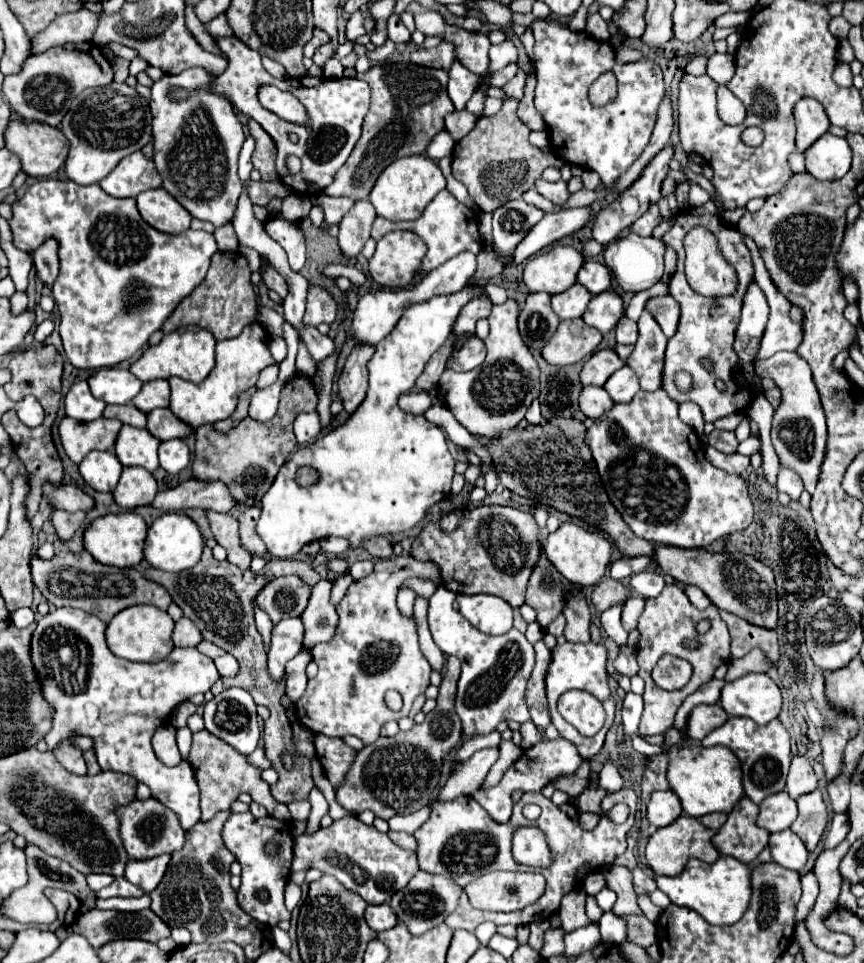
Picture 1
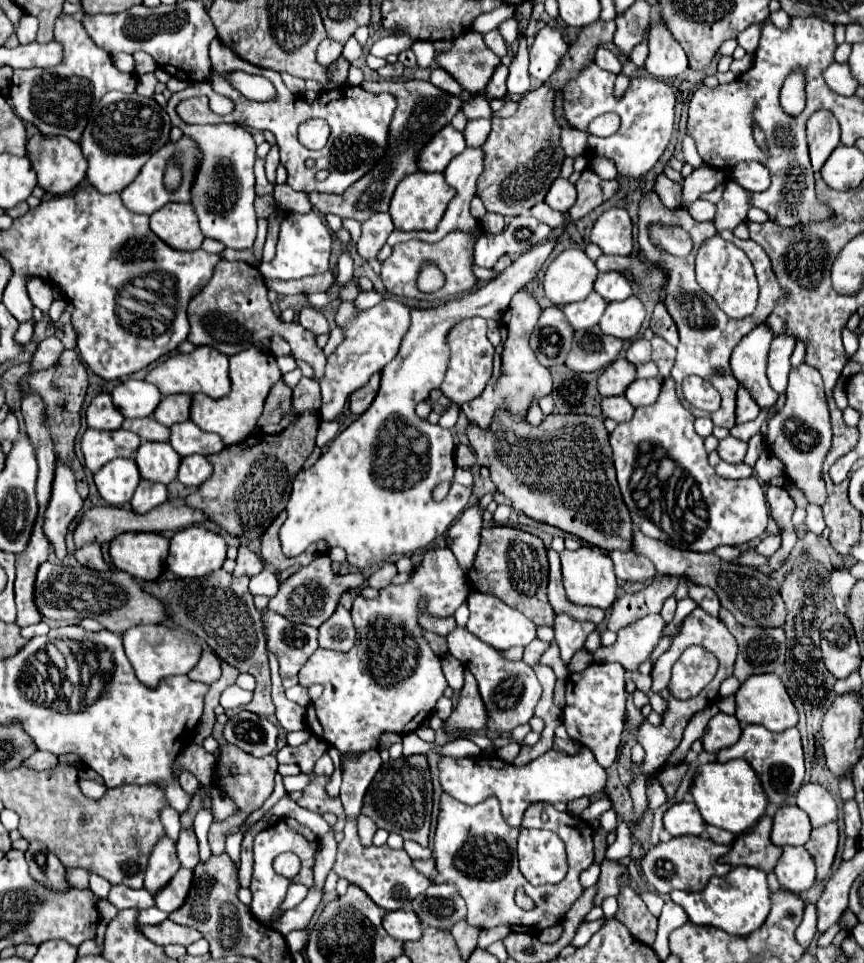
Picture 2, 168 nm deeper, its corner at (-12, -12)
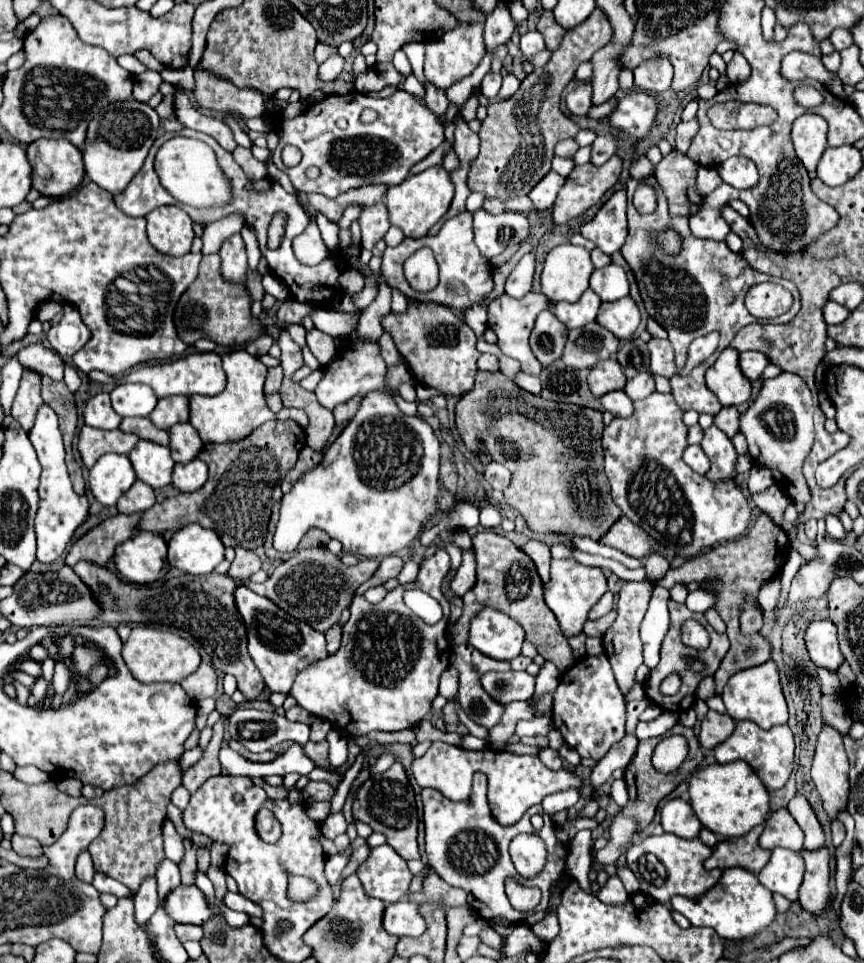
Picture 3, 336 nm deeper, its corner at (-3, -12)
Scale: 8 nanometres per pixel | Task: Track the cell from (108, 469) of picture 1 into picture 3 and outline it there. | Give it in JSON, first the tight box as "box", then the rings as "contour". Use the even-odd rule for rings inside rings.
{"box":[89,454,137,506],"contour":[[[105,454],[89,472],[89,488],[103,506],[115,506],[117,500],[137,480],[127,456]]]}

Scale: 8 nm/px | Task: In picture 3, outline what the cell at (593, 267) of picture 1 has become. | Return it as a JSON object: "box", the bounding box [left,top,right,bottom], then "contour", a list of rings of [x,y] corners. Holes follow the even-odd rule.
{"box":[589,264,629,302],"contour":[[[609,264],[605,268],[599,268],[591,274],[589,288],[603,300],[613,302],[619,298],[625,298],[629,294],[629,282],[625,276],[625,270],[617,264]]]}

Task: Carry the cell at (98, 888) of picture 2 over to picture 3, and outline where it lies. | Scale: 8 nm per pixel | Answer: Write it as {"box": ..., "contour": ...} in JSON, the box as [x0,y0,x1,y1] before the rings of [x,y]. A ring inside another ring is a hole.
{"box":[77,852,95,884],"contour":[[[83,852],[77,860],[77,878],[81,882],[87,882],[91,884],[93,882],[93,876],[95,876],[95,868],[93,868],[93,862],[91,862],[91,856],[89,852]]]}

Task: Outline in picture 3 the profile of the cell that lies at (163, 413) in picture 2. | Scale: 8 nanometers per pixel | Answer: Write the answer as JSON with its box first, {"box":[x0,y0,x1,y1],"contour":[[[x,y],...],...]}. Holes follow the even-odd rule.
{"box":[149,396,189,428],"contour":[[[167,396],[157,402],[157,408],[149,414],[149,420],[157,428],[171,428],[173,424],[187,422],[189,418],[189,398],[187,396]]]}

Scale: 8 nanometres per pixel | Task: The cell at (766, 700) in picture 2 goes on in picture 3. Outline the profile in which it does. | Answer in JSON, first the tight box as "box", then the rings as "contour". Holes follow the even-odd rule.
{"box":[721,660,789,730],"contour":[[[773,660],[765,662],[763,666],[755,666],[755,668],[733,674],[729,678],[727,686],[723,688],[721,698],[725,702],[727,714],[733,720],[751,720],[763,730],[769,730],[777,724],[787,724],[787,720],[789,720],[787,704],[785,704],[785,698],[781,692],[781,684],[779,684],[779,672],[777,672],[777,666]]]}

